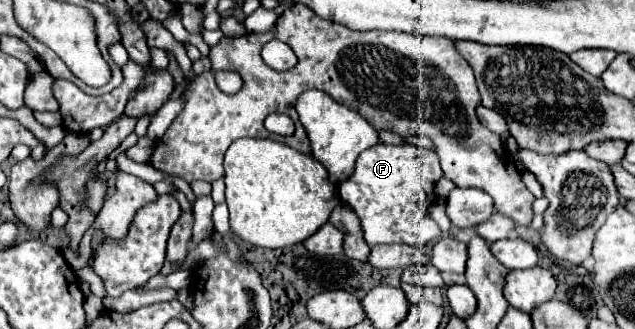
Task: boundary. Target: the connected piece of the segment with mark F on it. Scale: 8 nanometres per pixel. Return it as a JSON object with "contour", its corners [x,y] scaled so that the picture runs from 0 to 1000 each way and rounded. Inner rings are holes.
{"contour":[[[597,432],[562,480],[556,535],[534,559],[534,602],[565,657],[581,748],[644,742],[666,754],[694,711],[676,657],[676,632],[685,614],[682,571],[694,535],[691,480],[682,456],[666,456],[650,438],[613,444]]]}

